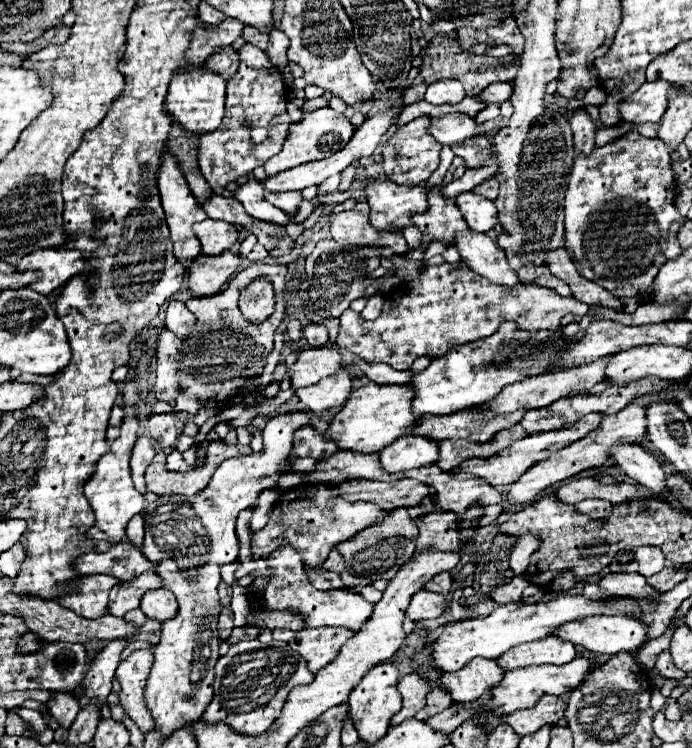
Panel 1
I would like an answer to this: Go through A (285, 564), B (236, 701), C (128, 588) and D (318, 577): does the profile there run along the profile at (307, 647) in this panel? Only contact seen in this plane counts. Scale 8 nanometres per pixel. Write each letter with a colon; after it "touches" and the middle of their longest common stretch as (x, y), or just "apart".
A: touches (331, 626)
B: touches (302, 657)
C: apart
D: apart

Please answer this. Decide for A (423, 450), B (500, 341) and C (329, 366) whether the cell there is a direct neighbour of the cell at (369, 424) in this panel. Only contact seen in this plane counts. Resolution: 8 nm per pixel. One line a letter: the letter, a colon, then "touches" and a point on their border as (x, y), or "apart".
A: touches (393, 441)
B: touches (412, 400)
C: apart

